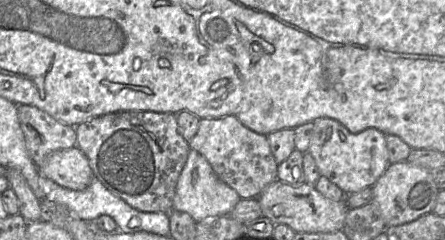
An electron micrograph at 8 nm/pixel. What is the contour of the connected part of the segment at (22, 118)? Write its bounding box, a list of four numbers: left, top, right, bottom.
[17,105,76,171]

